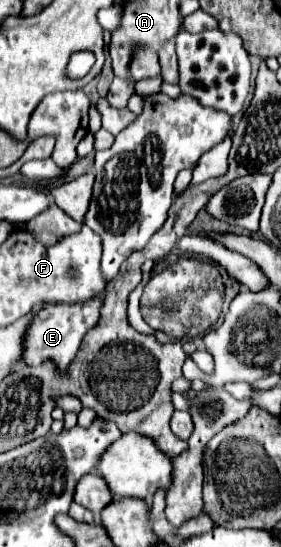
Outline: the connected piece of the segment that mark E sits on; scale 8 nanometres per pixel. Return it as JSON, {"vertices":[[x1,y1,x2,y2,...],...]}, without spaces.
{"vertices":[[101,296,87,300,87,302,81,302,81,304,47,304,39,312,35,322,31,324,31,330,25,336,23,362,27,366,39,366,51,358,51,360,55,360,55,364,61,370,65,370,69,366,69,362,75,358,85,332,89,332,99,322,101,304,103,304]]}

